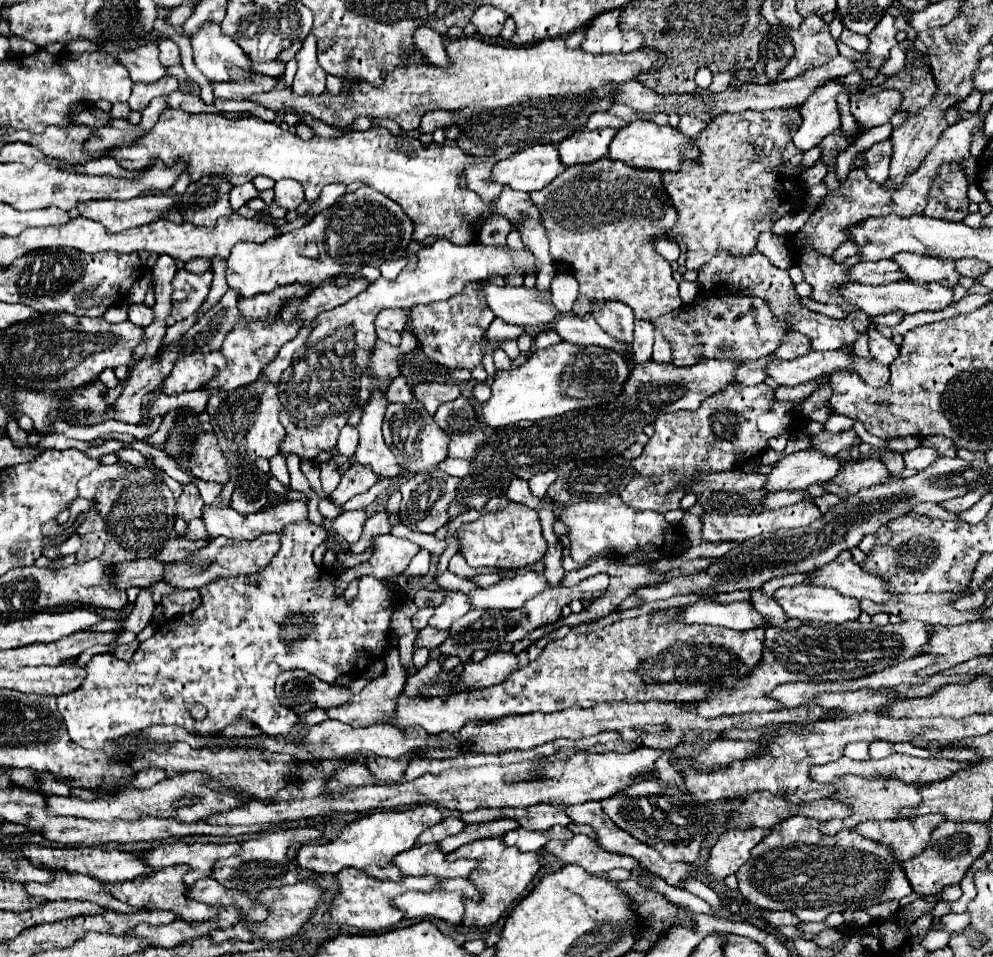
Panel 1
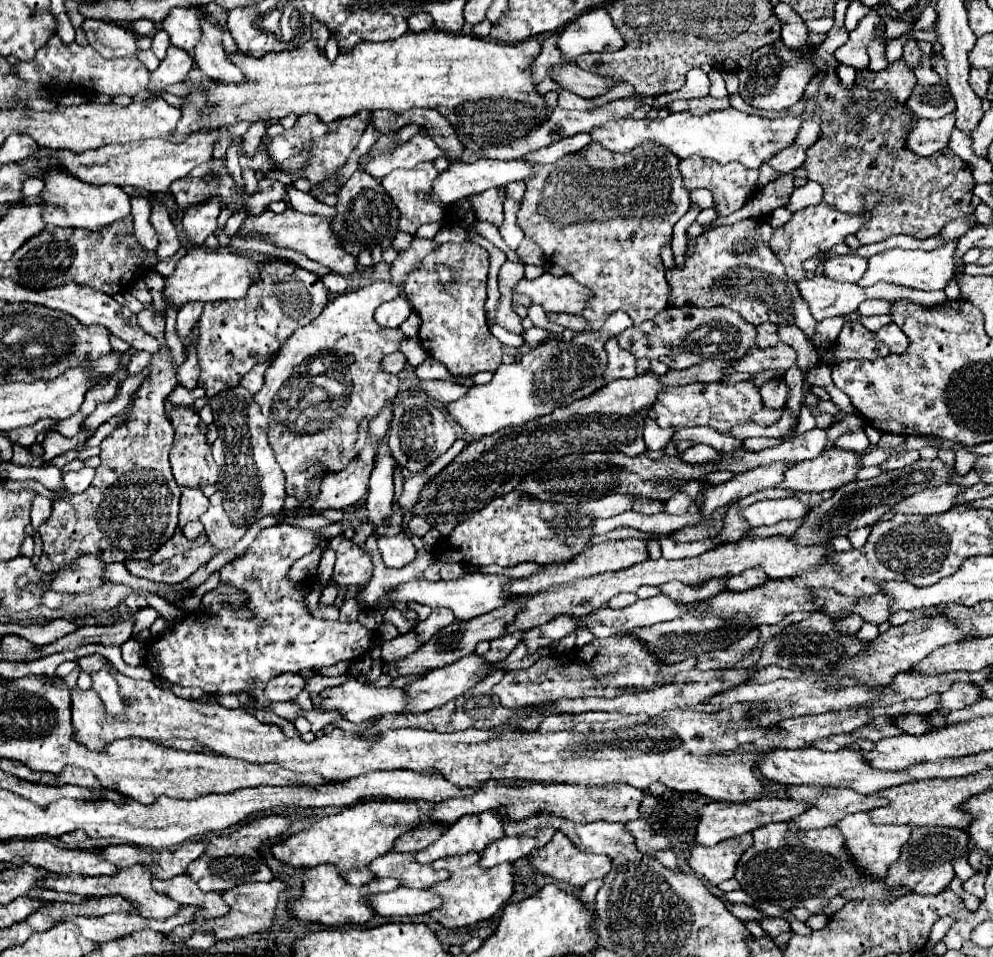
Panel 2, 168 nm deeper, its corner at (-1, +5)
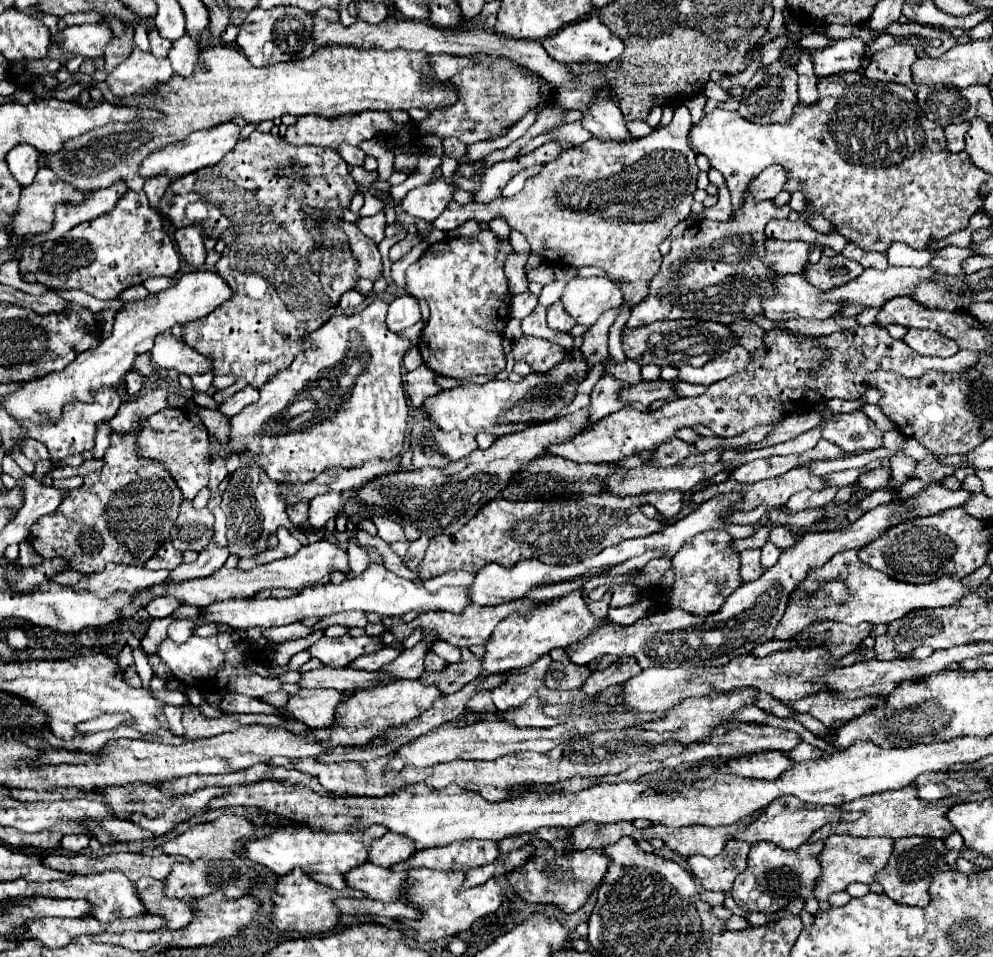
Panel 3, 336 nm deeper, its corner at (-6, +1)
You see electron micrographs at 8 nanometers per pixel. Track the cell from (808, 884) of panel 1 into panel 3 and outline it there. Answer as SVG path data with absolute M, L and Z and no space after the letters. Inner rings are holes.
M823 841L805 843L797 849L783 851L781 847L775 847L771 843L755 843L749 851L747 869L735 879L731 897L737 901L737 905L747 907L749 911L763 911L763 913L775 913L777 909L787 907L789 901L803 897L813 897L813 887L819 877L819 861L817 855L823 851ZM771 873L785 873L785 877L771 879Z

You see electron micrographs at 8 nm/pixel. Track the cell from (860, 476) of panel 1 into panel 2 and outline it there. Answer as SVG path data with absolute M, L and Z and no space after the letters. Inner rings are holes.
M830 447L812 461L792 465L780 487L794 491L834 491L850 481L856 481L856 473L860 469L862 465L858 453Z

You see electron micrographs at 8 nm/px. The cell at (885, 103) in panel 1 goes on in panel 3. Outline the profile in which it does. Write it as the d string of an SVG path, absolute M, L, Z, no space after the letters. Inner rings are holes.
M897 43L889 49L877 51L867 69L865 77L867 79L877 79L878 82L903 83L913 87L911 83L911 63L917 59L915 47L909 43Z

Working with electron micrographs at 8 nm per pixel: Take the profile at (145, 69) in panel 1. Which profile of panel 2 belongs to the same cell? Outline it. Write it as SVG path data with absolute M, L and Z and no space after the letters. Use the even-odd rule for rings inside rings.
M86 19L84 33L88 43L106 59L116 57L138 57L138 37L116 23L106 23L100 19Z

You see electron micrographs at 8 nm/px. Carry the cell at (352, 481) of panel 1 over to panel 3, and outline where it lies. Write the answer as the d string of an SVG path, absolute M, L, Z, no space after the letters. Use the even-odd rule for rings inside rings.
M323 493L309 503L309 527L319 531L329 519L335 519L341 509L341 493Z

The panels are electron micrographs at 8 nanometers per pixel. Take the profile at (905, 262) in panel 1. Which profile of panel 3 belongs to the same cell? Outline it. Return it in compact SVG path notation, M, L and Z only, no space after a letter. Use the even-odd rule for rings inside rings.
M887 267L885 271L865 269L857 279L845 283L843 287L835 287L835 289L829 289L827 293L823 293L821 301L829 301L829 303L841 305L841 311L837 313L837 317L857 317L865 309L869 309L869 307L881 307L885 301L889 301L893 297L911 295L911 291L923 279L931 279L933 275L935 275L935 271L931 271L929 267L923 267L923 269L915 269L915 267Z

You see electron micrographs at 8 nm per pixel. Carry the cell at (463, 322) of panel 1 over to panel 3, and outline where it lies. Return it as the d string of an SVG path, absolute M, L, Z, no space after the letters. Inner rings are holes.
M485 229L477 237L449 237L429 245L423 257L407 269L407 291L425 299L431 311L417 347L425 365L437 375L469 379L505 369L501 341L511 305L505 261L511 253L509 241Z

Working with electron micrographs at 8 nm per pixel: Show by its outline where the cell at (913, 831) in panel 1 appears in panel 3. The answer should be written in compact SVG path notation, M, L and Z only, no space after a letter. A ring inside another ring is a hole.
M831 835L825 839L825 847L819 855L821 875L815 883L813 895L817 901L827 901L831 893L845 891L849 883L873 883L875 873L883 869L883 863L887 863L891 855L893 839L887 837L849 837L849 835Z

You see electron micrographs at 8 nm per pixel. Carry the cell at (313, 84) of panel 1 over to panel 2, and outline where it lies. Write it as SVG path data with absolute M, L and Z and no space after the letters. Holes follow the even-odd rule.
M316 19L312 21L312 39L318 43L318 47L320 47L320 49L324 49L326 41L330 39L330 35L328 35L326 27L322 27L322 23L318 23Z

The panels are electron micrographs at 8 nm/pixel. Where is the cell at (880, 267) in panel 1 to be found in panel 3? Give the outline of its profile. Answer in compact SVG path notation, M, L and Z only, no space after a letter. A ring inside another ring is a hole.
M841 253L835 257L821 257L817 263L807 263L803 277L819 291L829 291L851 279L859 277L863 267L857 261L845 259Z

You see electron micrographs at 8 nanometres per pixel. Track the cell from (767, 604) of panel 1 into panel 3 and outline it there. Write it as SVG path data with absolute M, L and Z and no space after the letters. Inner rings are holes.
M767 541L765 547L761 549L761 563L763 563L763 567L765 569L773 567L777 563L777 559L779 559L779 553L781 553L781 549L777 545L773 545L773 543Z

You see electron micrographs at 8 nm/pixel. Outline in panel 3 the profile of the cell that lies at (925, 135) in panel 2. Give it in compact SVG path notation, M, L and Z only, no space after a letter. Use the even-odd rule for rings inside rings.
M957 123L957 125L947 125L945 127L945 137L947 137L947 149L951 149L953 153L959 153L965 149L965 133L969 131L971 123Z

